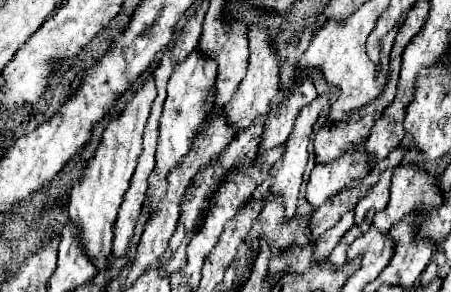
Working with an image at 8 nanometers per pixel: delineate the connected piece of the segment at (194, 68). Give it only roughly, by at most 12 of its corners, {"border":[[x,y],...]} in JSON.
{"border":[[198,48],[174,68],[160,118],[150,206],[188,152],[216,82]]}

